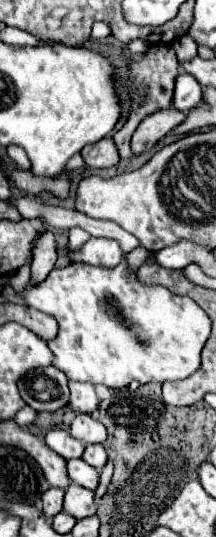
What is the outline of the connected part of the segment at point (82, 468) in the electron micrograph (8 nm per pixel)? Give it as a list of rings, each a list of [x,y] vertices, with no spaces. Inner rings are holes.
[[[71,459],[71,461],[67,461],[67,467],[69,467],[69,477],[73,483],[77,483],[85,489],[91,489],[91,491],[97,489],[97,483],[99,483],[97,469],[91,469],[83,459]]]

